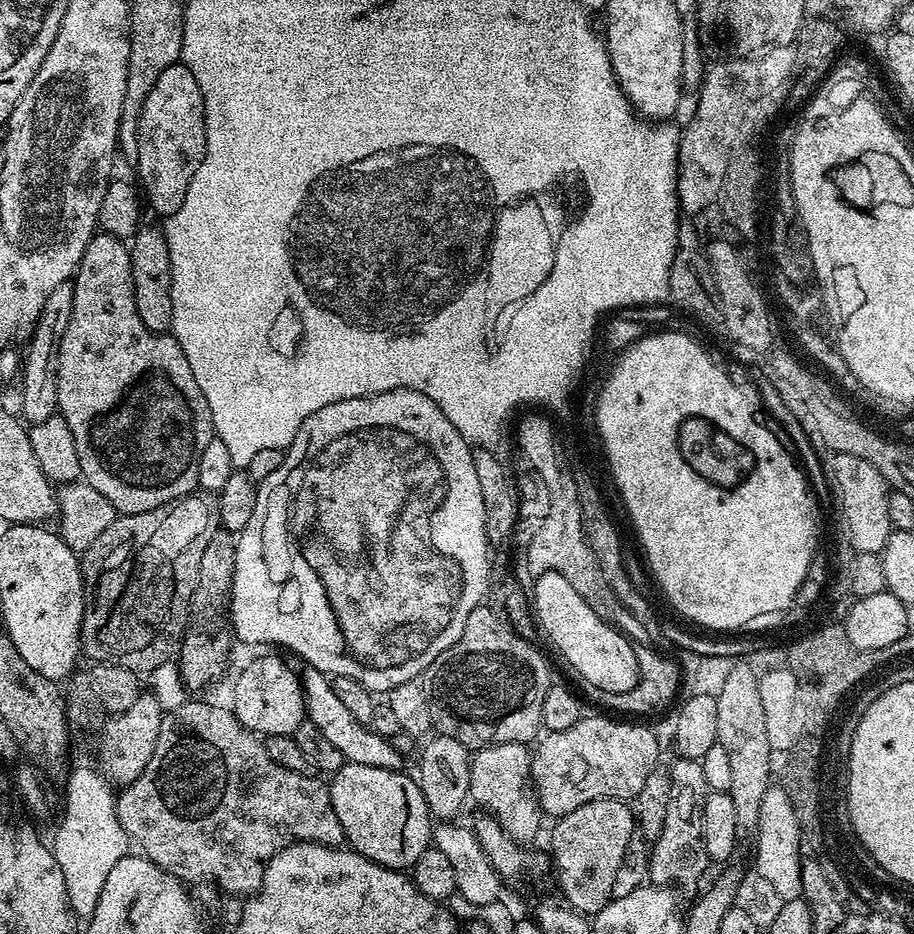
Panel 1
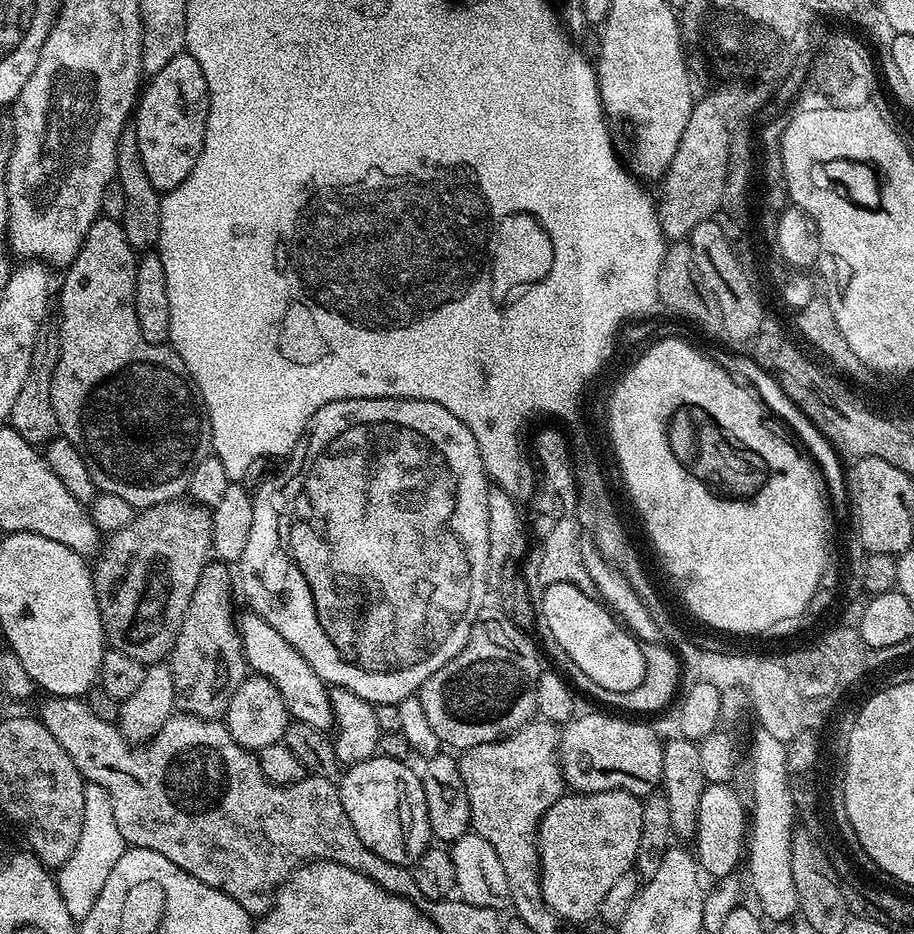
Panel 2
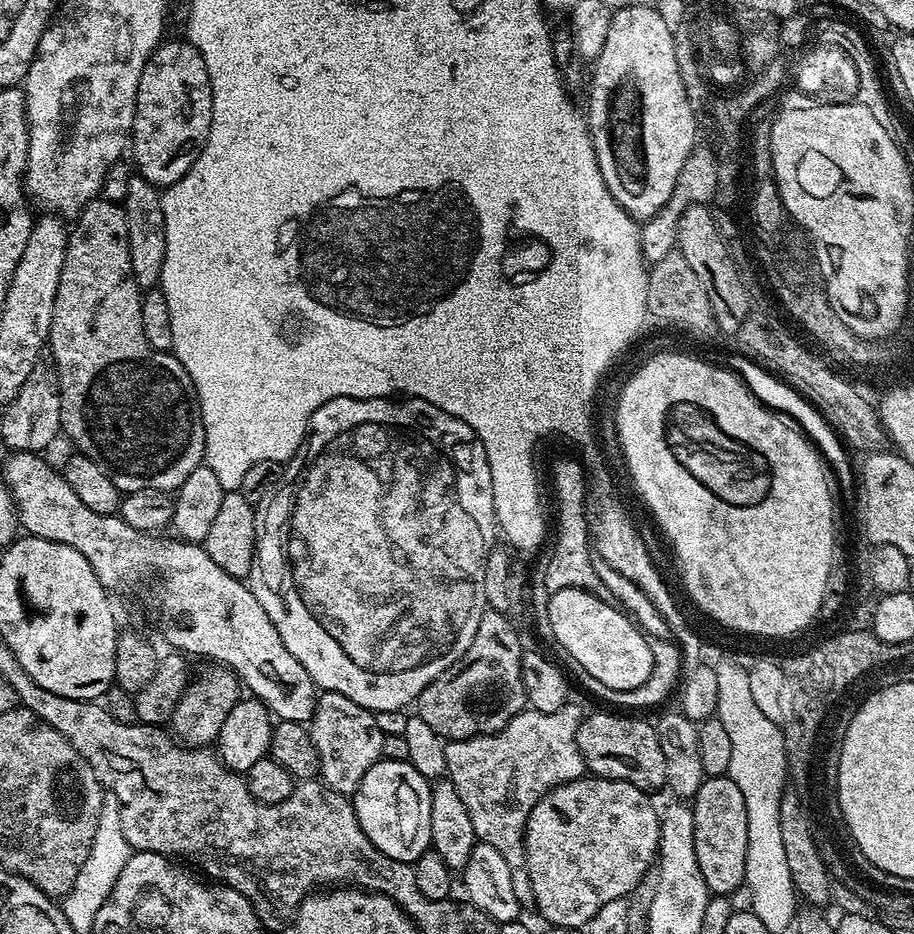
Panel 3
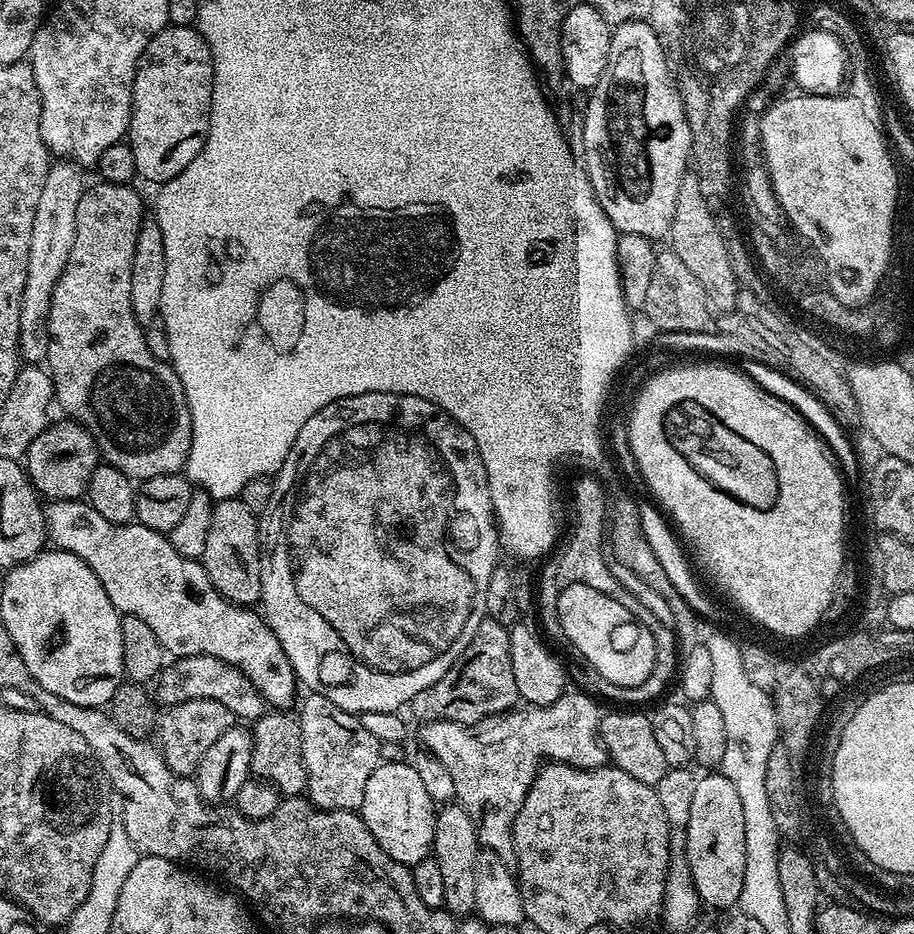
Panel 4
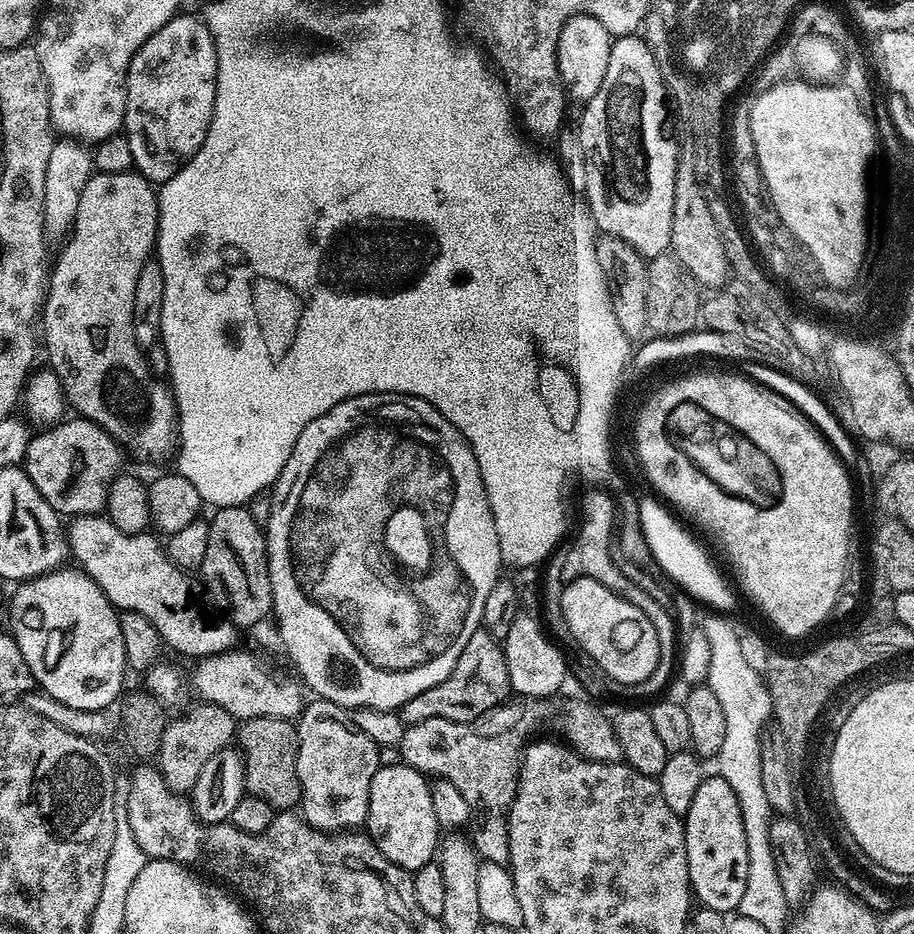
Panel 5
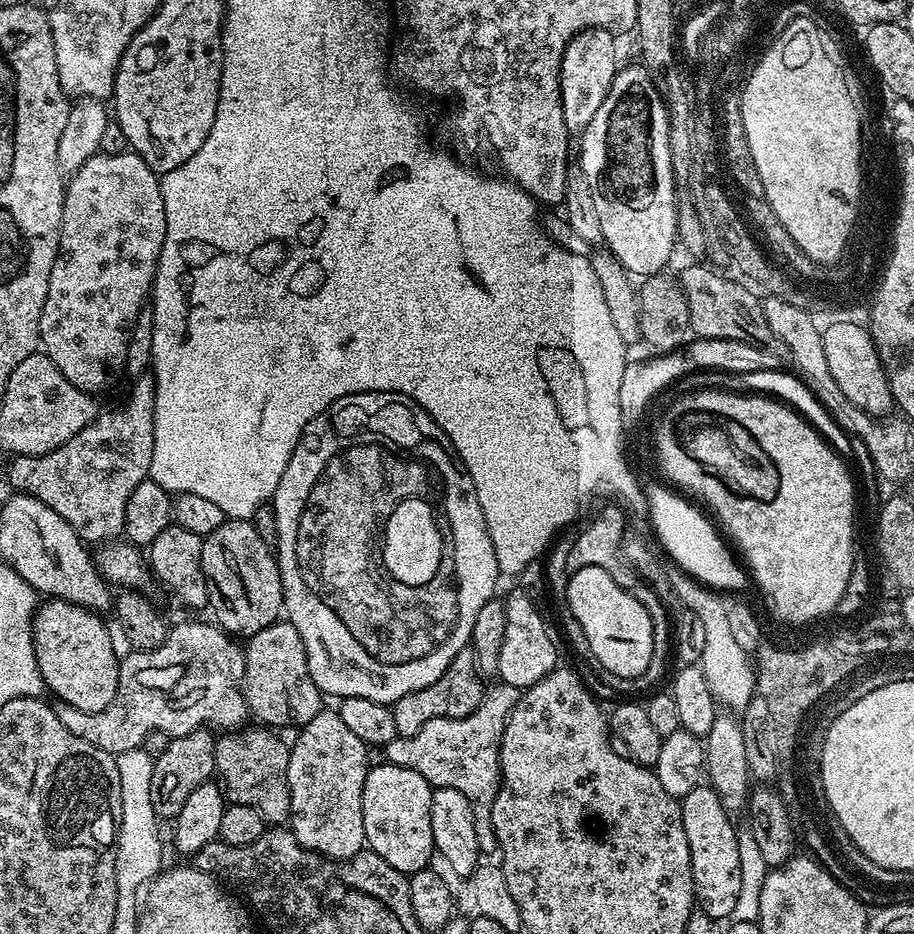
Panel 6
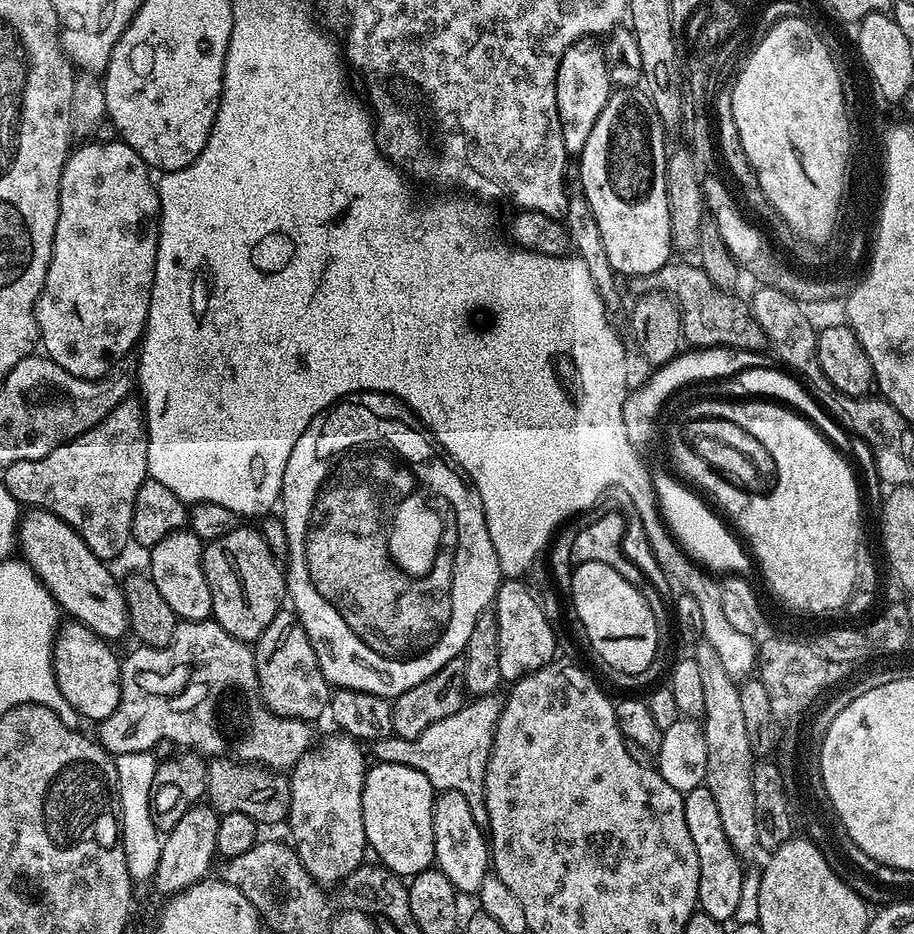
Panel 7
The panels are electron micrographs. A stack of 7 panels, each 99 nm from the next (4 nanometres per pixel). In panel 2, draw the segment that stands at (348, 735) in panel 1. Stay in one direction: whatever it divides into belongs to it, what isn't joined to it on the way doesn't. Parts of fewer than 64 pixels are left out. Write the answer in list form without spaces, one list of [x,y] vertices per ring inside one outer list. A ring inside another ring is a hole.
[[[248,610],[245,613],[244,617],[239,617],[238,627],[244,647],[244,659],[247,660],[249,669],[255,675],[265,676],[270,682],[274,682],[292,720],[301,720],[306,722],[306,726],[321,730],[331,729],[333,722],[328,697],[329,685],[312,669],[310,662],[306,662],[306,658],[302,658],[302,654],[298,654],[298,650],[294,650],[294,646],[290,646],[290,642],[286,642],[286,638],[282,638],[278,630],[274,630],[274,626],[267,624],[254,611]]]

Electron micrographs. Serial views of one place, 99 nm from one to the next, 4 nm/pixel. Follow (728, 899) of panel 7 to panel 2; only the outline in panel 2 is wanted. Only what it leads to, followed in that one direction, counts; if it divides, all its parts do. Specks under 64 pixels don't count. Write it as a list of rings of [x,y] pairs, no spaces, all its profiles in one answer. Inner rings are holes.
[[[705,783],[702,798],[698,801],[698,818],[694,837],[694,855],[703,875],[709,878],[730,875],[737,871],[746,846],[746,831],[749,815],[746,813],[746,800],[735,792],[732,784]]]

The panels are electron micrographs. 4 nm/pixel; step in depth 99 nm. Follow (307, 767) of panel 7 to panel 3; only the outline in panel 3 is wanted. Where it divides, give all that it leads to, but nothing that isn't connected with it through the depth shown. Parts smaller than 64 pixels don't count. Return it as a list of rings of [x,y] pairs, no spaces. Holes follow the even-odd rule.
[[[321,691],[317,695],[310,731],[320,759],[319,779],[335,792],[355,792],[366,770],[385,755],[386,737],[382,730],[378,730],[376,713],[358,706],[358,702],[350,702],[346,694]]]

